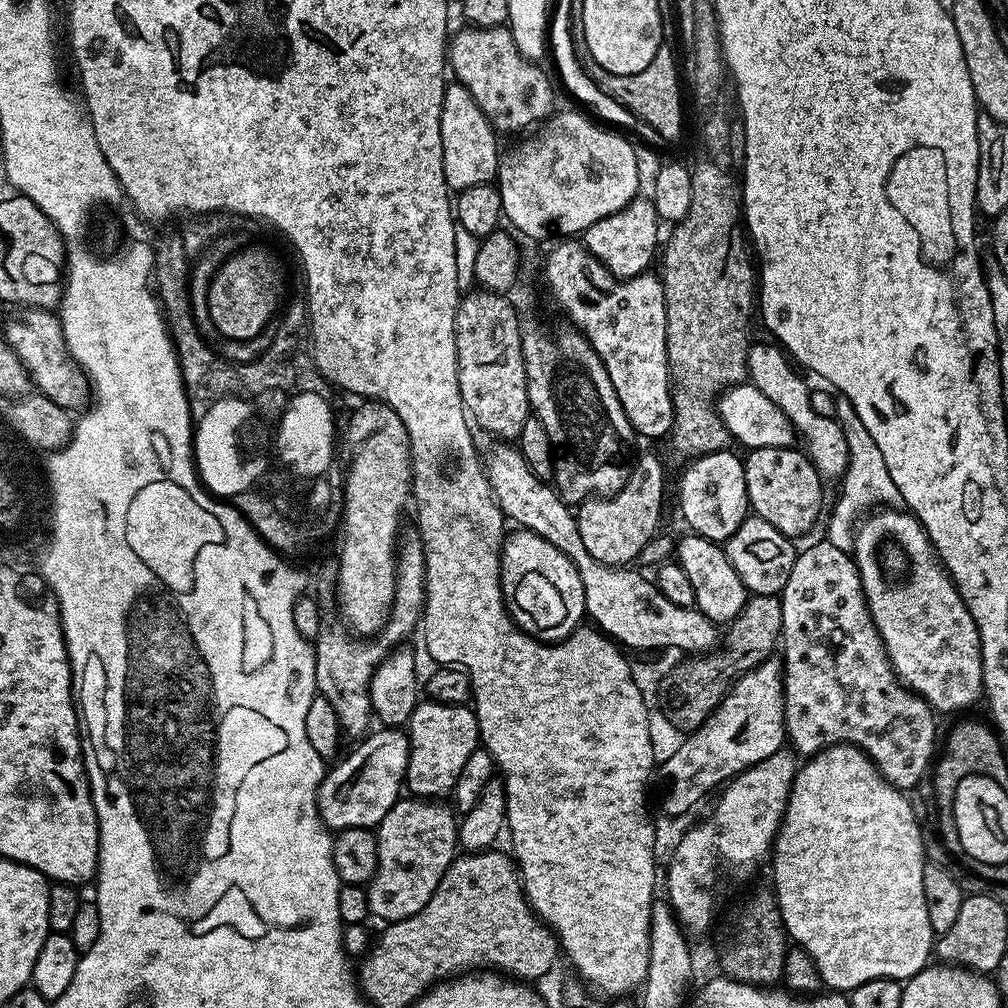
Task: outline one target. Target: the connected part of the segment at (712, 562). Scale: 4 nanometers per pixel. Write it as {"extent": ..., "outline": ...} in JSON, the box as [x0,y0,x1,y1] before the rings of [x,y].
{"extent":[674,534,746,626],"outline":[[[687,534],[674,544],[674,560],[686,570],[690,578],[690,586],[694,586],[695,607],[699,608],[701,614],[710,618],[718,626],[727,625],[740,615],[744,609],[746,589],[742,578],[730,566],[728,553],[719,543],[707,540],[695,534]]]}

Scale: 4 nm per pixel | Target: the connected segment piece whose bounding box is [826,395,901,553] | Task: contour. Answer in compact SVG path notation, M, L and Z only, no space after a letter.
M837 395L835 399L835 419L840 423L848 447L848 469L844 471L842 483L839 485L840 497L837 498L836 505L832 508L832 517L828 520L826 539L838 546L838 550L851 553L856 529L862 517L881 506L899 505L901 499L898 486L894 486L894 478L890 478L890 470L886 470L886 458L882 458L882 450L878 450L874 438L870 438L870 430L866 430L862 418L858 418L858 410L854 410L850 398Z

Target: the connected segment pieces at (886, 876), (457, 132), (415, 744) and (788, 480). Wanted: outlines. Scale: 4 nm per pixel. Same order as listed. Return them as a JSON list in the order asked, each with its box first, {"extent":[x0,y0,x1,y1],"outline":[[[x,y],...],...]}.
[{"extent":[770,744,934,994],"outline":[[[831,744],[829,748],[823,748],[821,752],[805,759],[799,765],[790,790],[788,805],[776,835],[776,843],[770,853],[773,884],[771,887],[774,889],[776,905],[780,908],[781,922],[787,935],[813,959],[825,989],[848,994],[852,989],[862,986],[862,982],[871,980],[907,982],[914,974],[929,967],[930,957],[934,952],[934,933],[930,926],[930,917],[926,914],[926,898],[922,894],[922,870],[925,863],[924,843],[918,830],[918,822],[914,818],[911,799],[876,769],[875,762],[861,748],[854,744]]]},{"extent":[442,82,501,192],"outline":[[[452,82],[444,89],[442,98],[442,170],[449,189],[465,192],[470,186],[491,184],[497,179],[501,149],[496,149],[498,133],[486,114],[474,102],[470,90],[459,82]]]},{"extent":[405,700,479,800],"outline":[[[422,700],[406,723],[408,760],[405,787],[417,799],[438,800],[447,797],[457,784],[463,763],[479,747],[475,711],[467,705],[442,704]]]},{"extent":[743,447,824,538],"outline":[[[795,447],[754,448],[743,457],[746,474],[748,503],[755,515],[766,518],[774,530],[789,538],[797,538],[808,532],[820,516],[824,504],[822,478],[812,461]]]}]

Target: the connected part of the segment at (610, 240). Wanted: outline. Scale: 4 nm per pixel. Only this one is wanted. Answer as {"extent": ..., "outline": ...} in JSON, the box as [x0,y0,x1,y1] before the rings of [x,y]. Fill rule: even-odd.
{"extent":[582,198,660,280],"outline":[[[635,198],[625,208],[594,222],[582,233],[582,243],[588,252],[621,280],[629,280],[632,276],[641,276],[649,271],[653,267],[652,259],[655,261],[658,256],[660,242],[657,229],[660,217],[657,216],[651,199],[642,199]]]}

